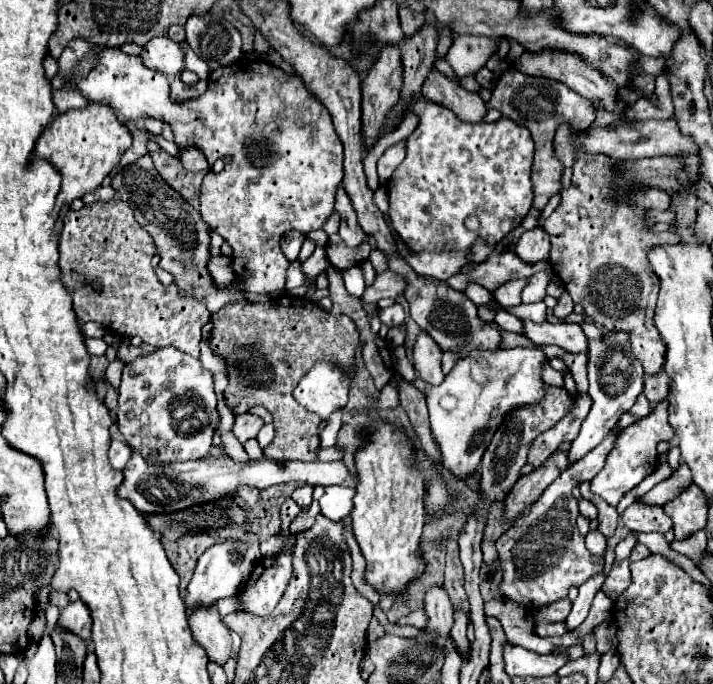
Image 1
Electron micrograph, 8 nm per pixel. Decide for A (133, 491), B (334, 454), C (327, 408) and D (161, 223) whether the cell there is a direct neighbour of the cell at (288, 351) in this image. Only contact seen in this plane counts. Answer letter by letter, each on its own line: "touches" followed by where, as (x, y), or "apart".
A: touches (301, 460)
B: touches (314, 453)
C: touches (305, 374)
D: touches (228, 305)

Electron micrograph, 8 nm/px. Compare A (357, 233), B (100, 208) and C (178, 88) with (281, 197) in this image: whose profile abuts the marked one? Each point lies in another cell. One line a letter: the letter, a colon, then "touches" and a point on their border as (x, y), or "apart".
A: touches (334, 196)
B: apart
C: touches (180, 102)

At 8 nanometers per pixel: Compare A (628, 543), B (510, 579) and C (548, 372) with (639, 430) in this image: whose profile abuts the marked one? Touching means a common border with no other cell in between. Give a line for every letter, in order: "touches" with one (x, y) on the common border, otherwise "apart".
A: apart
B: touches (607, 455)
C: apart

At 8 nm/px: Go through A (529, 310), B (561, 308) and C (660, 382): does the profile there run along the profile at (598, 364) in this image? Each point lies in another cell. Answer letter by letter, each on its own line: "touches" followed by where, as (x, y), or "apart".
A: apart
B: apart
C: touches (642, 384)

